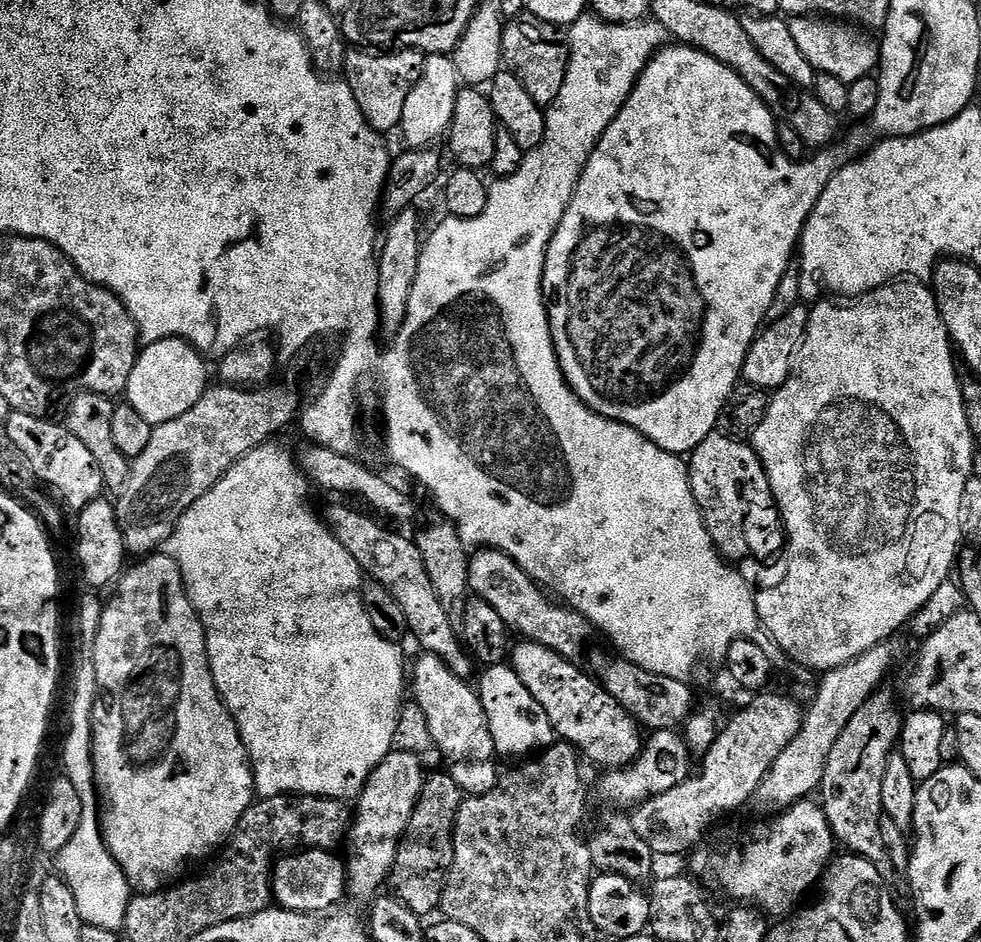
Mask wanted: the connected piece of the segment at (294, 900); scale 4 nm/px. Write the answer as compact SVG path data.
M303 849L281 857L273 865L273 901L284 911L322 914L347 895L347 865L329 849Z

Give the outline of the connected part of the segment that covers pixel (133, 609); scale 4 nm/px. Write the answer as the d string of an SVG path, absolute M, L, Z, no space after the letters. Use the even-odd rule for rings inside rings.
M152 554L141 559L137 568L129 567L119 581L116 593L104 605L102 622L94 646L94 670L96 671L96 705L92 711L90 745L95 786L102 811L99 813L100 831L108 853L116 859L116 865L124 871L128 884L140 894L162 892L175 885L185 875L191 864L204 860L208 855L219 853L228 843L228 837L238 826L242 814L254 803L256 779L252 776L252 765L248 751L244 749L244 740L239 736L238 726L232 713L220 699L211 676L211 666L207 656L207 634L194 610L184 588L184 579L180 567L166 554Z

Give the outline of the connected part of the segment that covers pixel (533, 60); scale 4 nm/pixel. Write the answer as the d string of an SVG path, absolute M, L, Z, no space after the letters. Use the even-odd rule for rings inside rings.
M527 18L528 20L508 20L504 26L501 44L501 58L503 67L512 72L526 86L526 94L534 98L542 106L551 106L562 91L562 82L566 82L566 70L568 69L568 37L555 24L547 24L545 20Z

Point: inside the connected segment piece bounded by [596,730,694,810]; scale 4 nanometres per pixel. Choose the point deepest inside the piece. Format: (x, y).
(664, 762)

